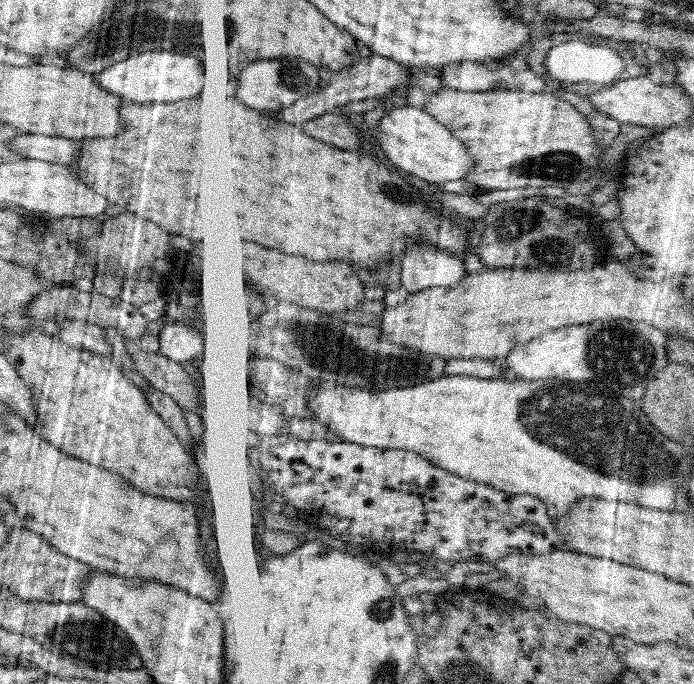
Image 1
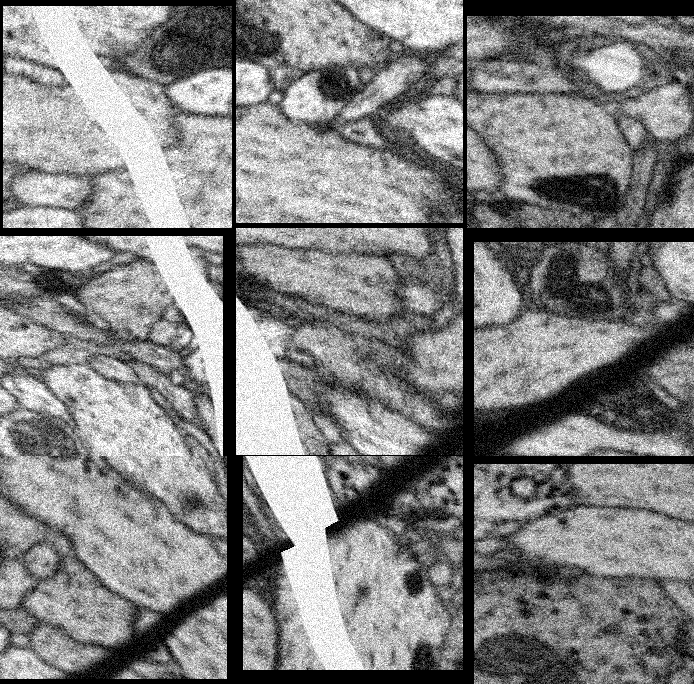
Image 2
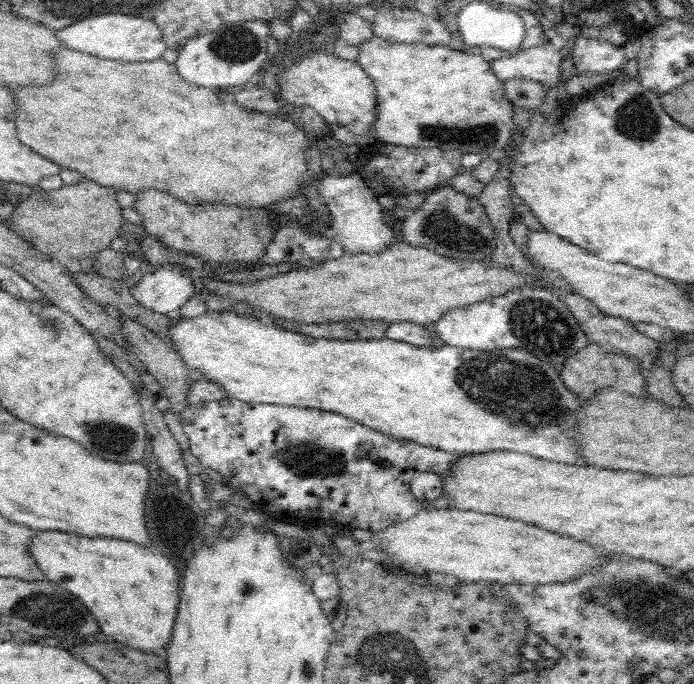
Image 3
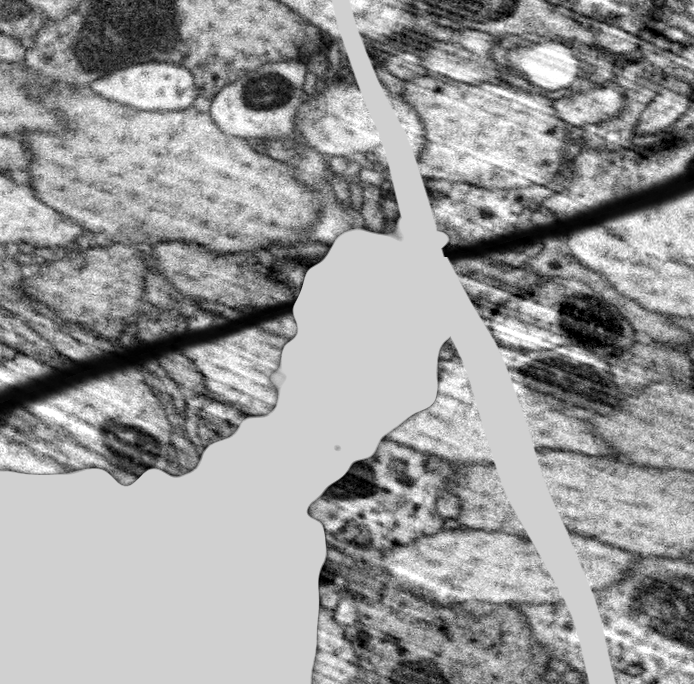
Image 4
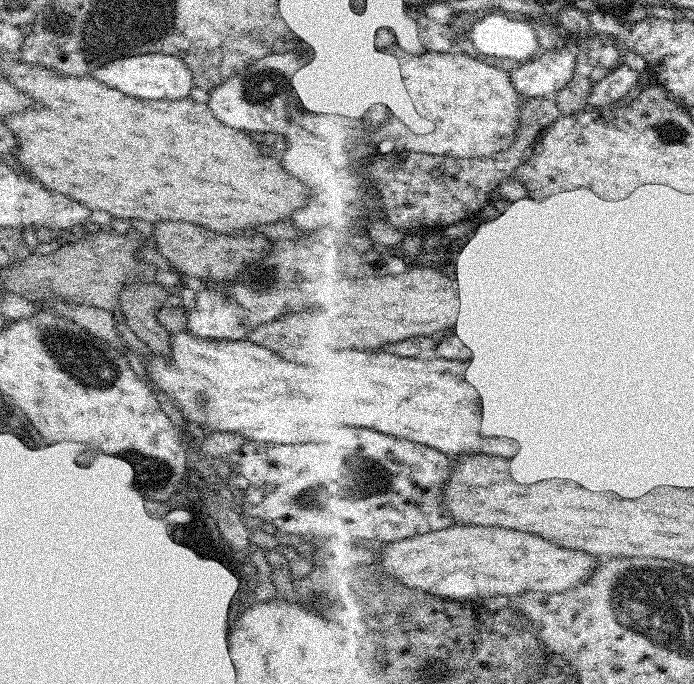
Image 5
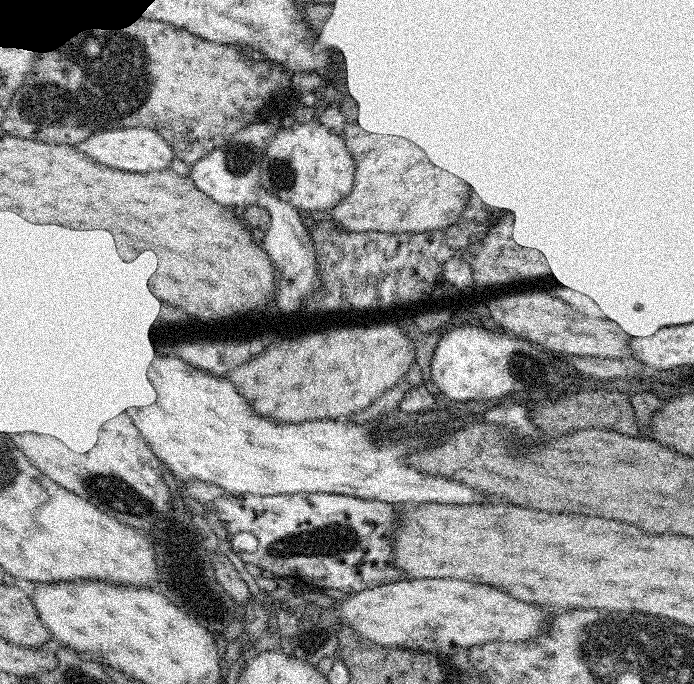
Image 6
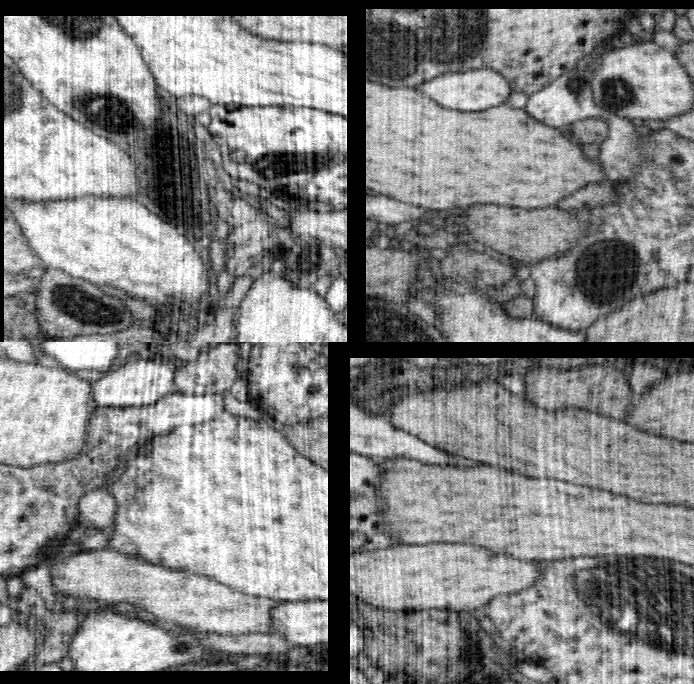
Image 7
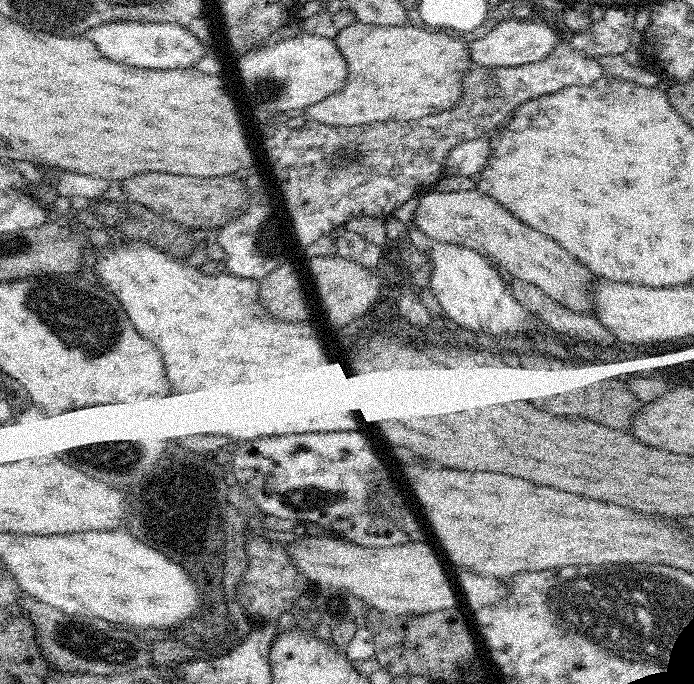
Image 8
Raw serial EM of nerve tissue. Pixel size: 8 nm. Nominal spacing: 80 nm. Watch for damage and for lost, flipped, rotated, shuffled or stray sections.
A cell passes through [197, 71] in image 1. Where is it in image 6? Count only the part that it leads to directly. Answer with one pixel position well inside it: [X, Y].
[127, 149]

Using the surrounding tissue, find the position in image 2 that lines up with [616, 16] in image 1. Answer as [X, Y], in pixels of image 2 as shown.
[658, 20]

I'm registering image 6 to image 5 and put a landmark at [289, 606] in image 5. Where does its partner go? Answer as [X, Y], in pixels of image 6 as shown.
[286, 646]

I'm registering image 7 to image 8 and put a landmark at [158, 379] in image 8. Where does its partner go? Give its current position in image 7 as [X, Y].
[136, 71]

